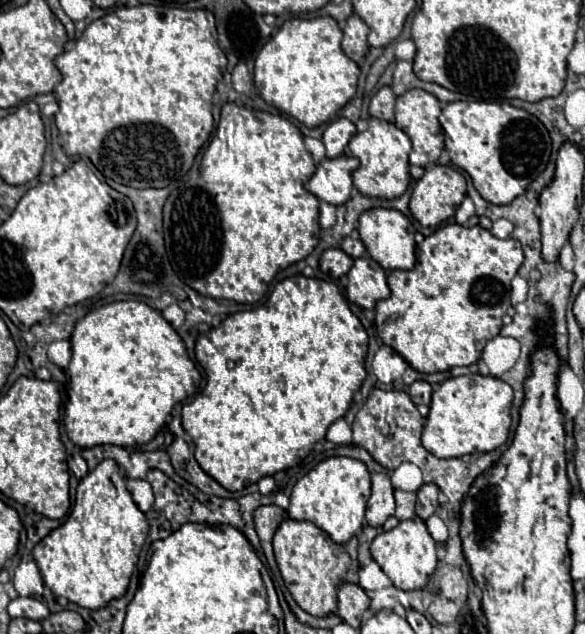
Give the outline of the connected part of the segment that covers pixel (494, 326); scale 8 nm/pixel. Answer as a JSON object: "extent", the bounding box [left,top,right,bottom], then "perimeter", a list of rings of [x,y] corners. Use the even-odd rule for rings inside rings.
{"extent":[375,223,523,373],"perimeter":[[[449,223],[425,237],[417,251],[417,265],[411,271],[391,271],[387,277],[391,295],[375,305],[375,327],[381,341],[419,373],[449,371],[457,365],[477,363],[489,339],[499,335],[503,315],[511,307],[511,279],[523,263],[523,249],[515,239],[497,239],[481,225],[463,227]]]}

